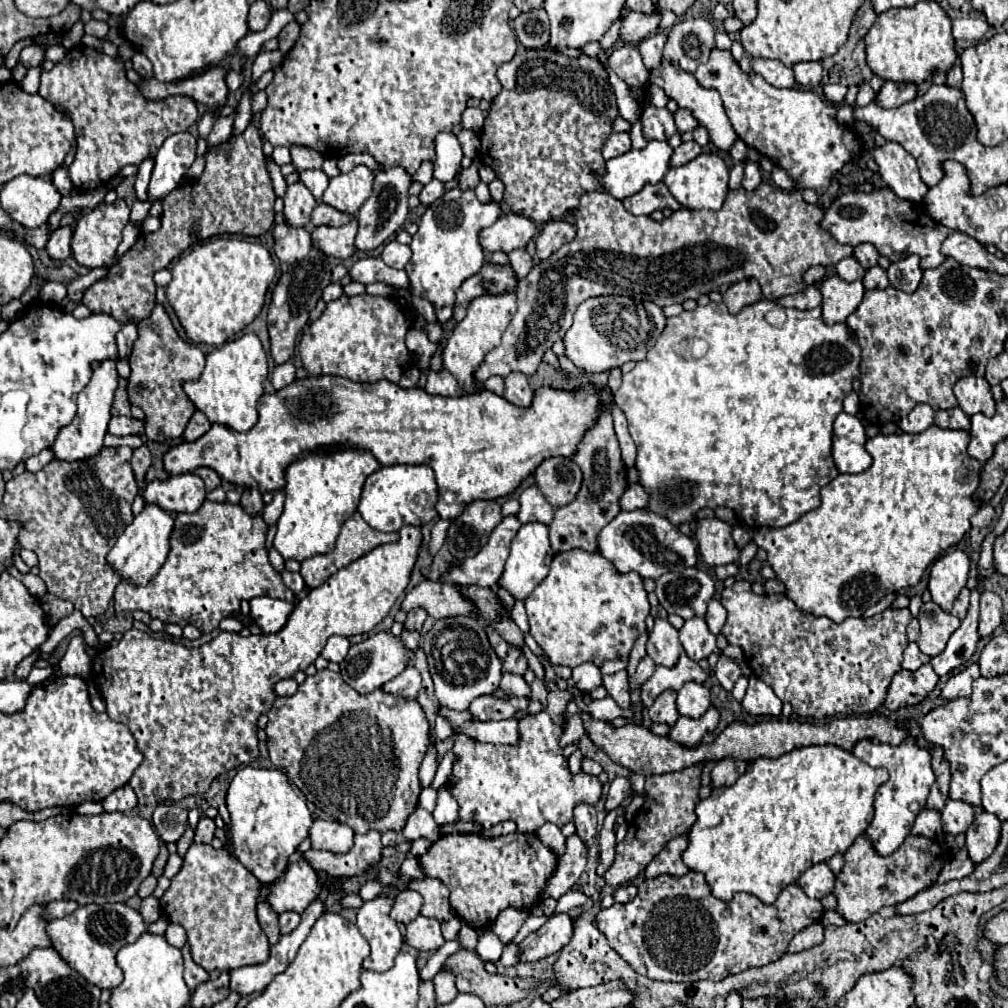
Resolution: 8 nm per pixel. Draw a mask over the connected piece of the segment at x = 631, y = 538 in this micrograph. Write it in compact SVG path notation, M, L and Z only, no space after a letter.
M649 510L619 512L599 534L599 552L615 564L621 574L637 572L641 578L657 580L665 572L683 572L699 562L697 546L691 536L679 532L665 516Z

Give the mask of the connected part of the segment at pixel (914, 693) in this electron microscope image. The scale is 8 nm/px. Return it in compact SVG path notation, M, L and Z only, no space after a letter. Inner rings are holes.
M923 664L919 670L901 670L893 676L885 706L889 710L899 710L903 706L919 704L939 682L931 664Z

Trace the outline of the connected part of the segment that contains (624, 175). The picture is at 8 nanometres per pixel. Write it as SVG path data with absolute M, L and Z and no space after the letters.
M651 140L643 150L629 150L627 154L621 154L619 158L607 160L607 174L599 176L607 192L619 200L625 200L627 196L639 192L645 184L659 184L667 170L671 168L671 156L673 148L667 142Z

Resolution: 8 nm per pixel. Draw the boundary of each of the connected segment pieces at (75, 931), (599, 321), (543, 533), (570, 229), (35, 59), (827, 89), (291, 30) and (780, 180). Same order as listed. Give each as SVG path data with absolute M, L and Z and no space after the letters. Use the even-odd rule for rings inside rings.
M89 904L77 908L73 914L55 918L47 924L47 934L53 942L53 948L61 954L61 958L79 974L87 978L87 982L113 990L123 982L123 970L115 962L115 954L121 946L135 942L139 934L147 930L143 916L127 904Z
M597 296L585 300L575 316L573 326L565 334L565 354L581 370L607 372L623 366L625 362L645 360L647 352L655 346L665 330L667 318L653 302L635 302L629 296Z
M541 522L523 524L511 542L511 554L507 558L499 584L507 588L515 598L527 598L527 594L547 576L551 560L553 560L553 552L549 546L549 528Z
M551 220L543 228L543 232L537 236L537 256L541 260L547 260L553 252L557 252L563 244L571 242L575 238L575 226L563 220Z
M31 44L31 46L25 46L21 50L21 58L19 58L27 68L37 68L43 60L45 60L45 50L37 44Z
M825 84L825 86L823 86L823 92L825 92L825 96L829 98L829 102L841 104L841 102L845 100L847 86L843 86L843 84Z
M289 22L289 24L281 30L281 34L277 36L277 40L279 40L279 50L281 50L283 54L287 54L287 52L291 50L291 46L295 44L295 40L299 38L299 30L301 30L301 26L299 26L297 22Z
M775 166L772 173L771 179L773 180L776 187L784 190L792 190L793 188L793 180L791 177L783 170L779 168L779 166Z

